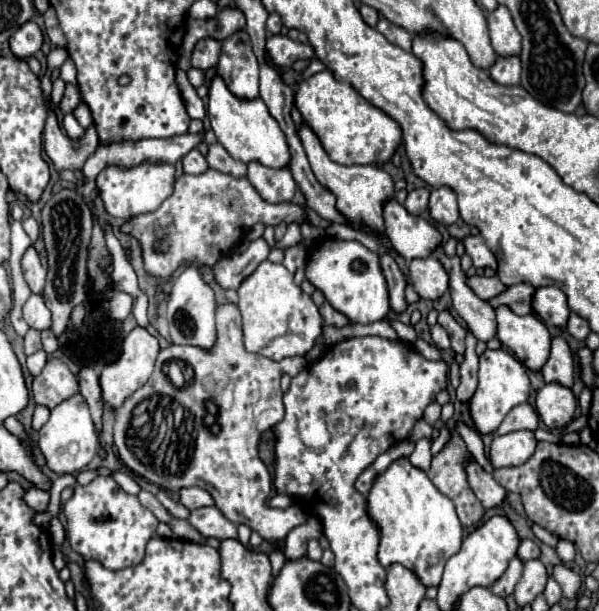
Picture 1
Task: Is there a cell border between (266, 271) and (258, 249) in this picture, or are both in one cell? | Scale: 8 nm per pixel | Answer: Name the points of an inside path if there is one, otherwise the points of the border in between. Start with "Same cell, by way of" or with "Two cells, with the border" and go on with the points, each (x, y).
Two cells, with the border (237, 289), (241, 282), (257, 269), (261, 262), (268, 259)

